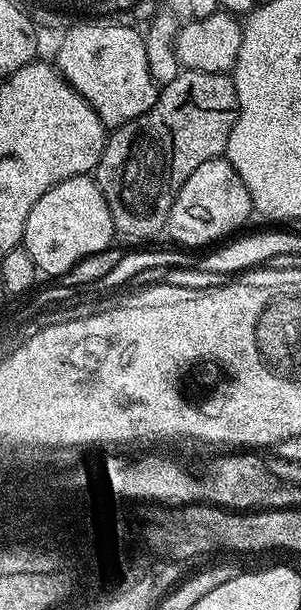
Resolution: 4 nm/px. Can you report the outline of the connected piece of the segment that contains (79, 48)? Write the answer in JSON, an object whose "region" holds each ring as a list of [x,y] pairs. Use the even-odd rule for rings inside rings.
{"region":[[[72,25],[56,49],[61,56],[62,76],[98,112],[103,125],[137,122],[153,107],[160,92],[149,73],[143,34],[126,25]]]}

